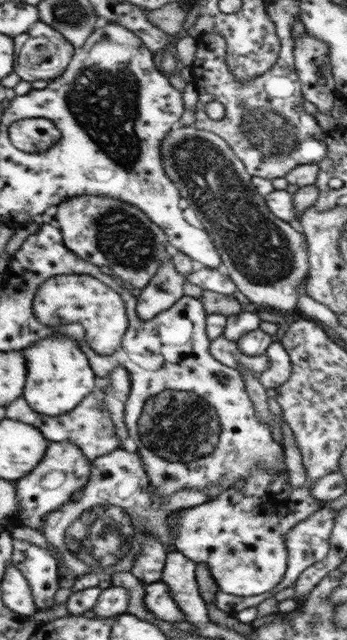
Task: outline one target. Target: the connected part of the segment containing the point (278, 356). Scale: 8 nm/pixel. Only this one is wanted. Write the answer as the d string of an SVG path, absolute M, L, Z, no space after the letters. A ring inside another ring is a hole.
M276 339L273 344L268 345L264 353L269 360L269 365L268 368L261 372L257 379L265 389L277 389L292 374L292 363L289 354Z

